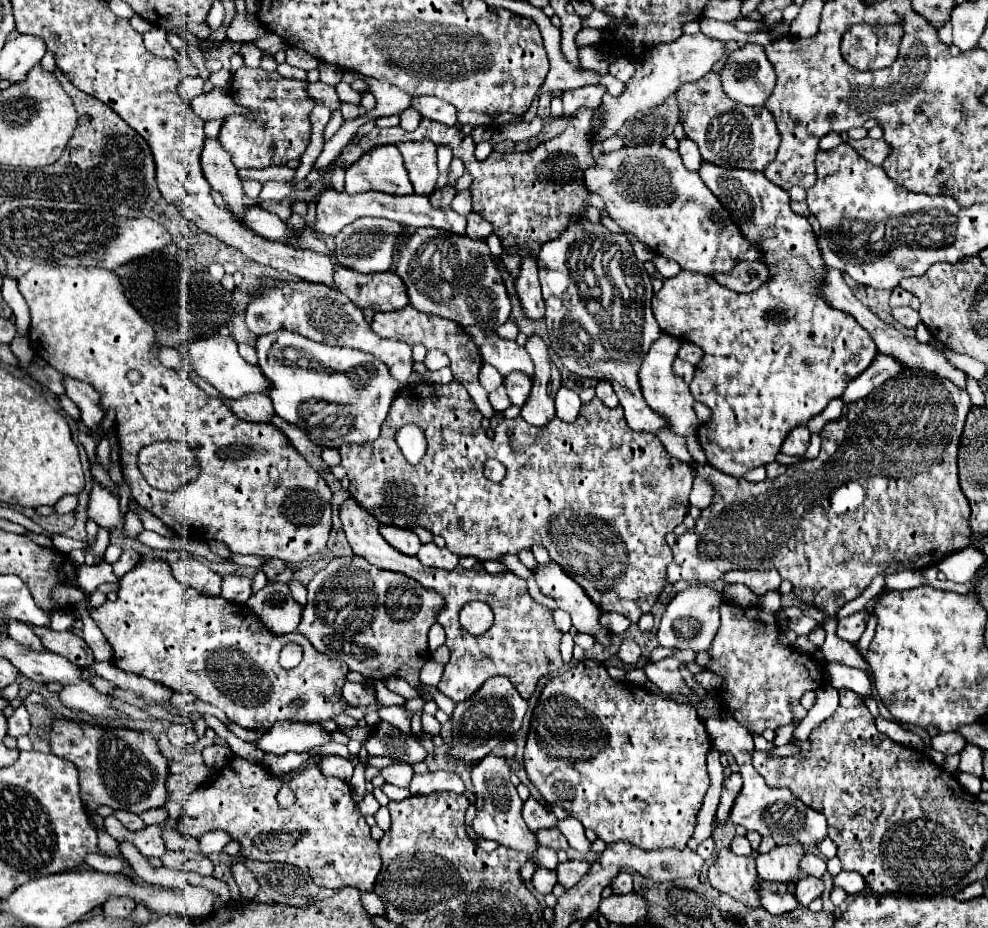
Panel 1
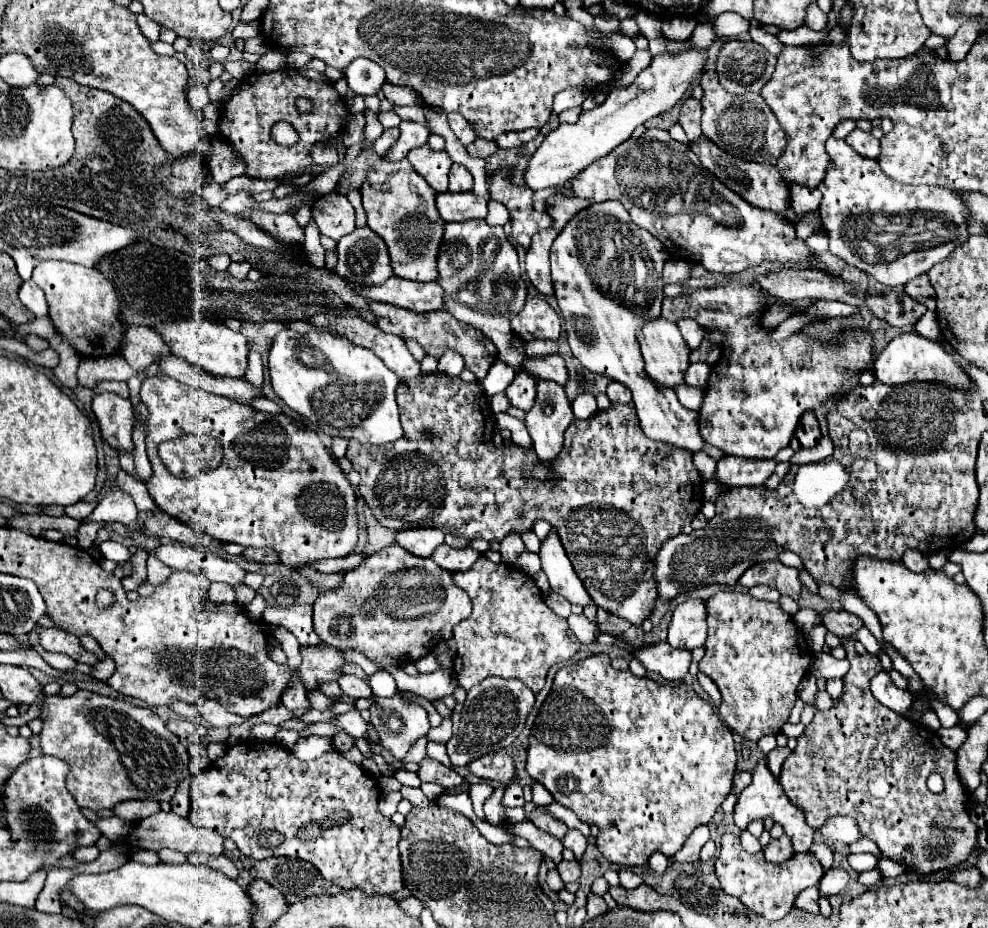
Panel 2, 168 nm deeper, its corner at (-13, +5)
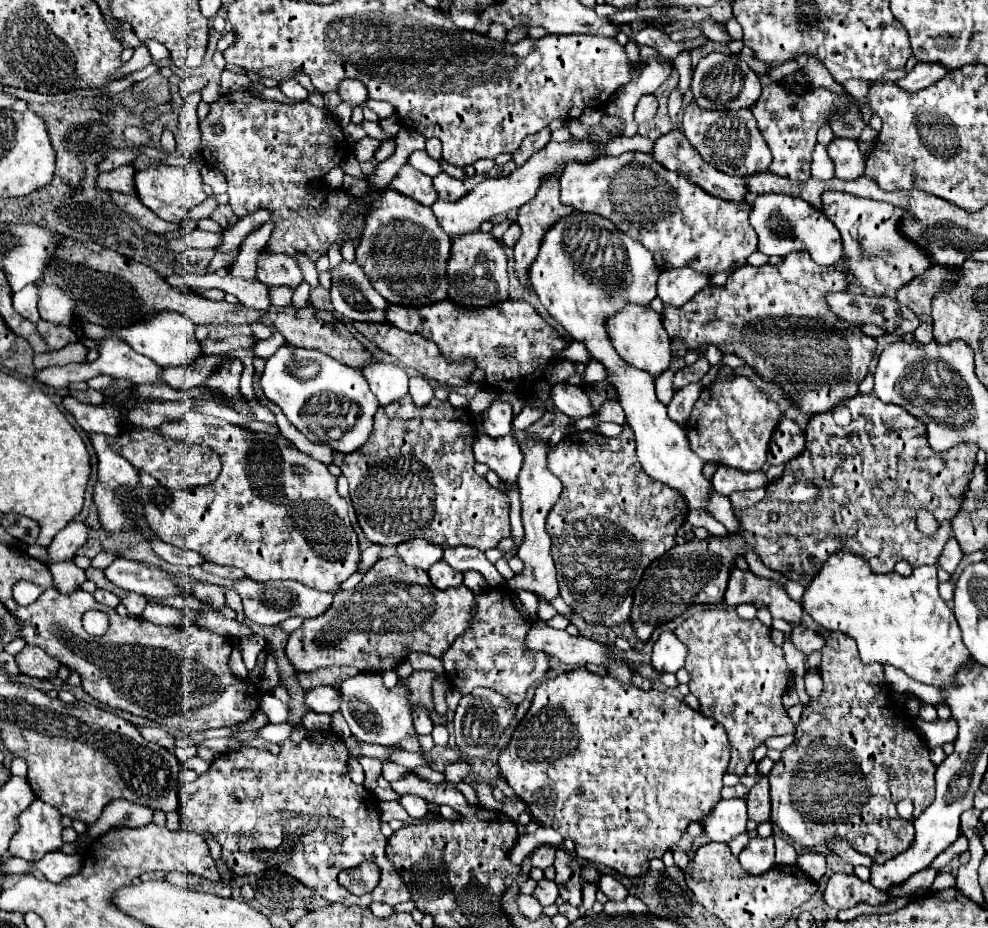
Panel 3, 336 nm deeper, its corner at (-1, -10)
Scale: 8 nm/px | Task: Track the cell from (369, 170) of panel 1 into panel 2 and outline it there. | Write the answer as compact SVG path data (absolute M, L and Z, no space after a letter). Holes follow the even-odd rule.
M381 159L369 171L361 193L369 229L379 233L379 237L383 237L387 243L393 275L419 283L437 281L439 269L435 269L435 261L439 255L439 245L443 241L445 221L435 209L435 189L431 189L423 177L415 173L407 159L397 163Z

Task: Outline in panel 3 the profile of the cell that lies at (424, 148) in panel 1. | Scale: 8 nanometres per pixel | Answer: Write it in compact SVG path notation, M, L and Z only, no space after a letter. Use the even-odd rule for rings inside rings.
M405 164L399 170L399 174L391 180L391 188L421 202L423 206L431 206L437 200L437 192L431 184L431 178L419 170L415 170L411 164Z

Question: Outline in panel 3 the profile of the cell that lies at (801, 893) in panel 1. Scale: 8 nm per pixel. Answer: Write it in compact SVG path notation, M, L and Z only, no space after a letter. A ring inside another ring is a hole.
M833 874L827 882L827 888L823 892L823 900L827 906L835 910L845 910L855 906L857 902L867 902L871 906L879 906L891 901L895 896L886 892L877 892L877 888L871 882L861 882L857 876L847 874Z

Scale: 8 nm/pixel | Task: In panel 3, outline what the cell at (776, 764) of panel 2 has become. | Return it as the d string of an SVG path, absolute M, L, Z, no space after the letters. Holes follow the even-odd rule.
M759 776L757 784L747 794L749 820L761 824L769 822L771 816L771 800L769 800L769 776Z

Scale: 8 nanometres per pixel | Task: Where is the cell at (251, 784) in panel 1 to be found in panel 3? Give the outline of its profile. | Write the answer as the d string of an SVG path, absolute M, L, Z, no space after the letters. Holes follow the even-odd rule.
M331 730L325 732L325 736L329 740L325 744L303 740L299 746L295 746L291 740L285 740L281 742L281 752L277 756L257 748L221 754L195 782L179 786L181 829L199 836L211 834L223 848L223 862L237 876L257 874L263 870L281 870L303 882L325 900L343 906L369 908L373 902L385 902L389 906L407 902L411 898L407 894L407 886L385 856L387 840L379 830L377 798L363 786L351 782L347 772L349 756L339 736ZM361 862L375 862L381 876L373 892L353 896L337 882L337 876L341 870L359 866Z

